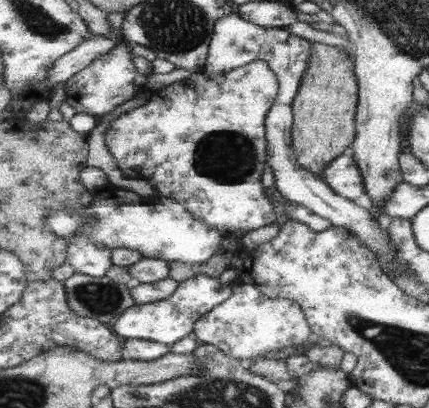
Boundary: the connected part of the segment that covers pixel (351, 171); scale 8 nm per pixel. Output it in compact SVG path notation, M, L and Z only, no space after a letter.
M350 149L331 162L322 173L335 193L347 199L355 201L361 195L367 194L361 168L354 158L354 152Z

